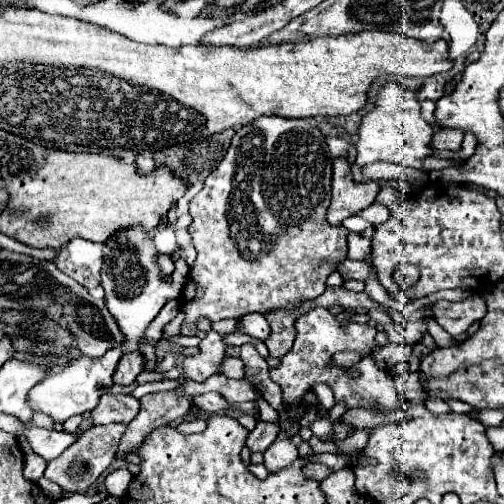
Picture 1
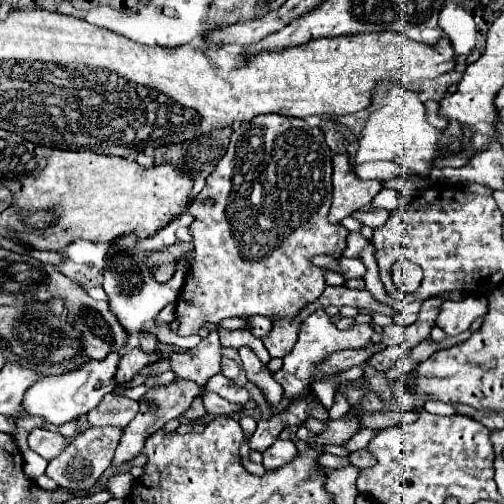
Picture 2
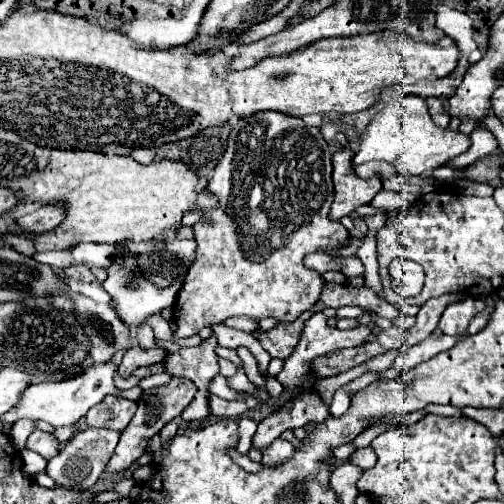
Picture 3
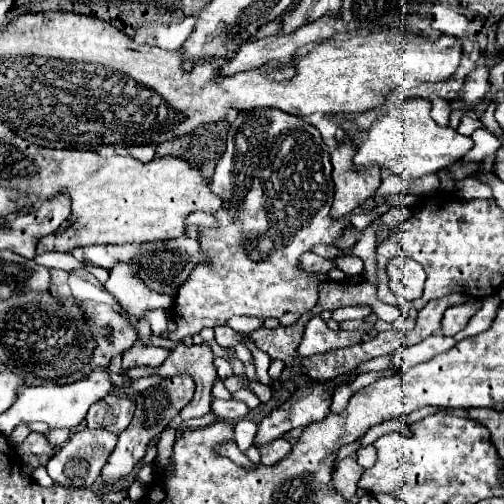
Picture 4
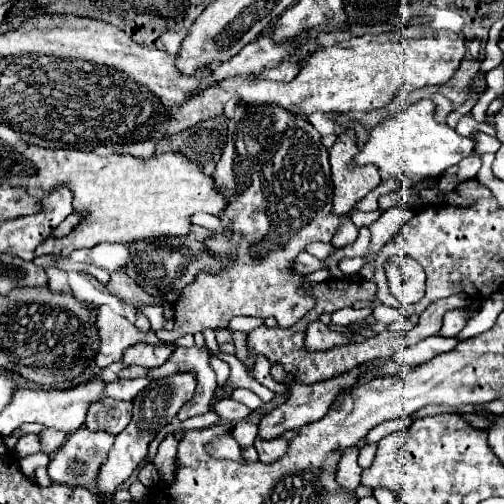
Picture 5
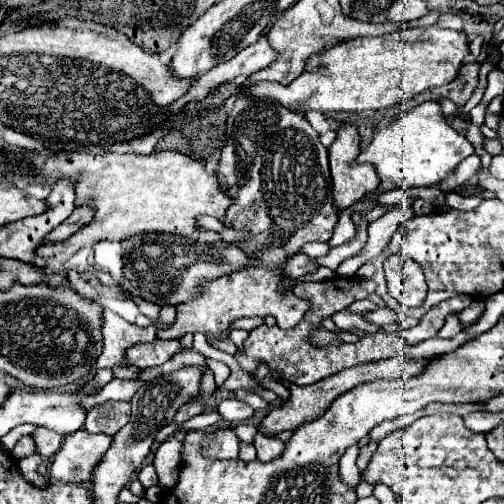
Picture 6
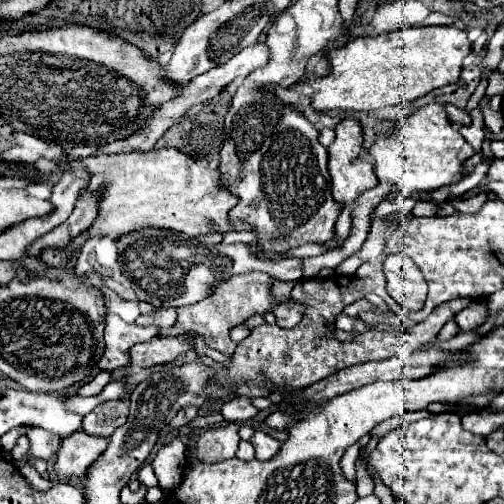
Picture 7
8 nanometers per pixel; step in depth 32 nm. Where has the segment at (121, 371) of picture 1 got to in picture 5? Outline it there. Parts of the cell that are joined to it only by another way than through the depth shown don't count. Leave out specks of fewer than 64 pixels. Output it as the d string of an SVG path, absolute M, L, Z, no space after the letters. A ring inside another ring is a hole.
M168 342L168 344L158 344L158 346L152 346L152 344L134 344L132 348L128 348L124 352L124 360L122 364L124 366L132 366L132 364L138 364L138 366L144 366L144 368L154 368L154 366L162 366L170 354L176 350L176 344L174 342Z

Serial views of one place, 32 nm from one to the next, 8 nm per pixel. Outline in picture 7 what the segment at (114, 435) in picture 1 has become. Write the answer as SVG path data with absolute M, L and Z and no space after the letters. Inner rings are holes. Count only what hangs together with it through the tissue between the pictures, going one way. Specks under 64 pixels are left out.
M80 430L74 432L60 444L54 466L56 474L82 480L86 476L88 464L92 464L92 460L96 460L96 456L100 456L100 452L104 452L106 446L108 438L94 438Z

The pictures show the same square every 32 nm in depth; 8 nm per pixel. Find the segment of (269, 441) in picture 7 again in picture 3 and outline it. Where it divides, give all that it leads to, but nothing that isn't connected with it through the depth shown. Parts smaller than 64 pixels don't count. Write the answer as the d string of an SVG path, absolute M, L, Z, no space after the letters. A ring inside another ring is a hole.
M276 438L268 448L262 448L262 464L276 466L294 454L294 446L288 440Z

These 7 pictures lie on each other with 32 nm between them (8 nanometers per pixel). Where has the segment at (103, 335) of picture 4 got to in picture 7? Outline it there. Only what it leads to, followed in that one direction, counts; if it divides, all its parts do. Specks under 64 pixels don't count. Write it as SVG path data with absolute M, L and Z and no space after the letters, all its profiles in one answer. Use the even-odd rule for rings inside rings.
M108 312L106 316L106 330L104 330L104 338L106 338L106 354L104 358L98 362L100 370L106 372L114 372L118 368L126 368L130 366L130 348L136 342L144 342L150 340L152 336L156 336L160 330L156 326L138 326L138 324L128 324L122 318L118 318L116 314Z

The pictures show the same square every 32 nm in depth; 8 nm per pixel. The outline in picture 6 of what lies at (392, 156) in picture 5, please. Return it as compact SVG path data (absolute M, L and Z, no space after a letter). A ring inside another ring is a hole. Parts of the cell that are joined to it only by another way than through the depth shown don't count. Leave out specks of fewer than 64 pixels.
M424 102L400 116L396 122L378 128L372 144L358 156L358 162L374 164L380 176L376 192L388 192L392 190L392 184L394 188L408 192L414 188L438 186L470 154L474 154L474 146L446 122L440 104Z

